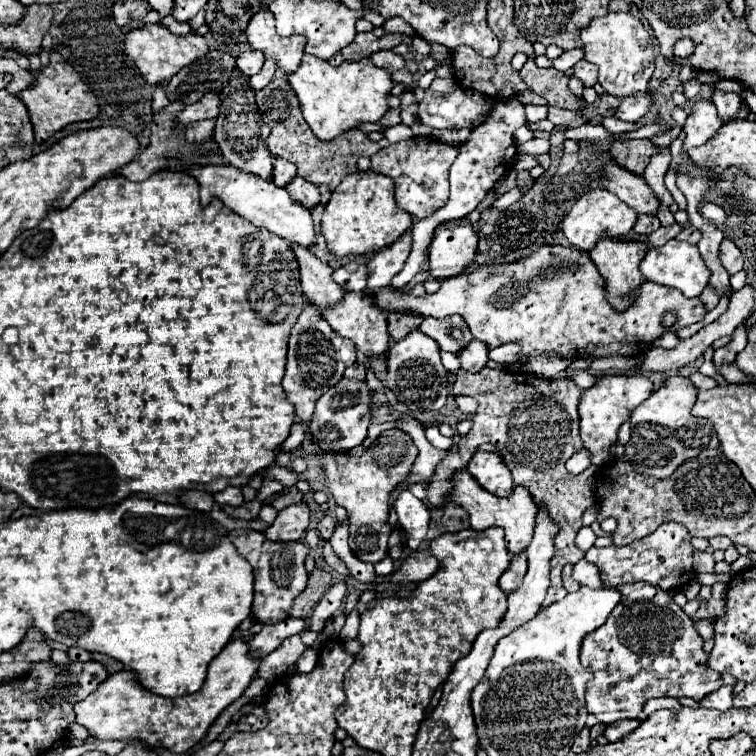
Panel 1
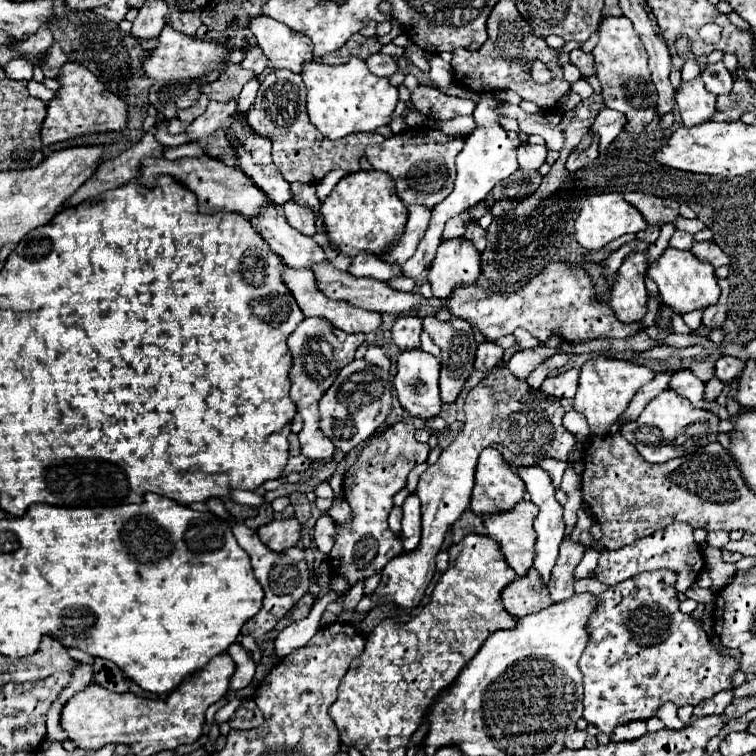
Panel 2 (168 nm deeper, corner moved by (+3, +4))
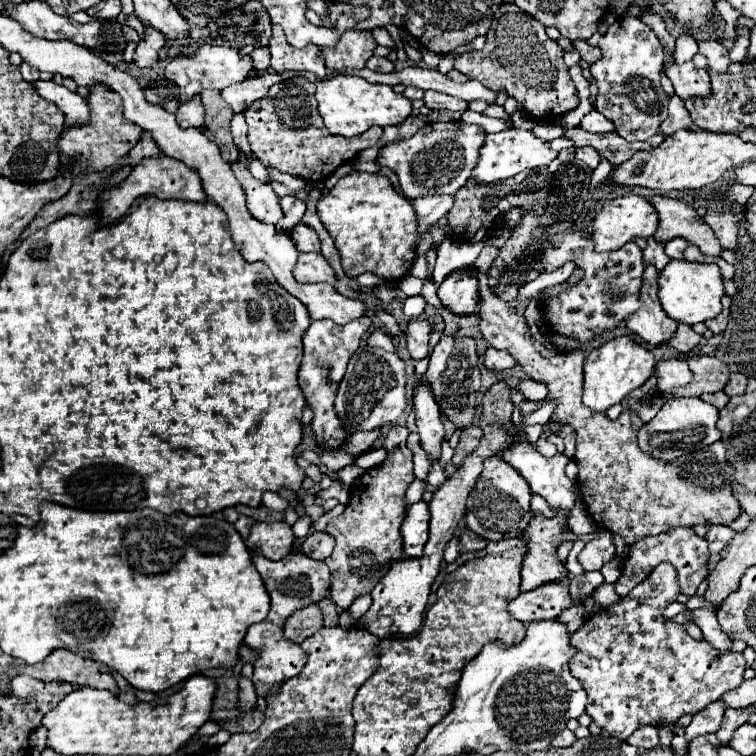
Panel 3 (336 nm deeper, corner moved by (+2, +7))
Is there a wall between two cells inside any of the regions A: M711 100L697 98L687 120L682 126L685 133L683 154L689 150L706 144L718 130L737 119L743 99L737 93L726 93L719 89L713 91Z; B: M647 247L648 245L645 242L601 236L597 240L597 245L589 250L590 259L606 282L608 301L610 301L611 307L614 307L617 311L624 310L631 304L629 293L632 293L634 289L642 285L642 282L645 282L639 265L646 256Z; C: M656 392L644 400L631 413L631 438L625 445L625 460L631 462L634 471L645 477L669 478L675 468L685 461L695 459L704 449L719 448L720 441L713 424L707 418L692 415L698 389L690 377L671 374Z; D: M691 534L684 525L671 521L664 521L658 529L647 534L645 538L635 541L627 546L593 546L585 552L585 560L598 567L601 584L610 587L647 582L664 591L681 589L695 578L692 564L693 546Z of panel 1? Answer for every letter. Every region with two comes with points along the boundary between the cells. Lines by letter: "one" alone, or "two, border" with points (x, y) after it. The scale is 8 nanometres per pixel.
A: two, border (711, 100), (716, 108), (717, 115), (723, 123)
B: one
C: one
D: one

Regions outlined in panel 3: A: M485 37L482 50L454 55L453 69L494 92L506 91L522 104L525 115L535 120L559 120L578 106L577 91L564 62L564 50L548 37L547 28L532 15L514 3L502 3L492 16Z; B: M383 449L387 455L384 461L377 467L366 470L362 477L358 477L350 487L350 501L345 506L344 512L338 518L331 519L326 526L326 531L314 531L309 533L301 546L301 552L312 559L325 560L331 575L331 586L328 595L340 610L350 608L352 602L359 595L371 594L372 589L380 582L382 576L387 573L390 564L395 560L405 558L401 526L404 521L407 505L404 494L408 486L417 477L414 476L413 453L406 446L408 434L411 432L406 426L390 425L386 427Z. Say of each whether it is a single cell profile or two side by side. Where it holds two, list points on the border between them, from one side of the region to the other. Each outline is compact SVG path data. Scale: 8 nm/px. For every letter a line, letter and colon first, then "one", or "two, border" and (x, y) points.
A: one
B: two, border (325, 531), (335, 538), (331, 553), (325, 560)

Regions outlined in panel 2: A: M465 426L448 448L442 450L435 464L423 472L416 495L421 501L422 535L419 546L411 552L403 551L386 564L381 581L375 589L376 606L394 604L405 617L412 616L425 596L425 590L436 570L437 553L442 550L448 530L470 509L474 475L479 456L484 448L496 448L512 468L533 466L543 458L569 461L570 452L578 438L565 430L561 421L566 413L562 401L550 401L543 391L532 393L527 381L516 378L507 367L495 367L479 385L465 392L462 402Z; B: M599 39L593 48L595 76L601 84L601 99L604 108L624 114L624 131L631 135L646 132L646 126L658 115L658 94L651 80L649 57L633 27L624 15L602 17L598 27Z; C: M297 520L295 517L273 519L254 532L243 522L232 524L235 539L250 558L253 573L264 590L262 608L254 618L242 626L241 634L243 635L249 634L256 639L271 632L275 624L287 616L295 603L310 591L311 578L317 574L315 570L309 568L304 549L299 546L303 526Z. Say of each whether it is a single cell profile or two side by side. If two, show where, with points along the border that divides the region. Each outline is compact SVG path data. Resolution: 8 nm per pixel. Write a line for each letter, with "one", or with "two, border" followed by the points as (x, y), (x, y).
A: one
B: one
C: two, border (256, 530), (258, 537), (273, 551), (280, 552), (292, 545), (298, 545)

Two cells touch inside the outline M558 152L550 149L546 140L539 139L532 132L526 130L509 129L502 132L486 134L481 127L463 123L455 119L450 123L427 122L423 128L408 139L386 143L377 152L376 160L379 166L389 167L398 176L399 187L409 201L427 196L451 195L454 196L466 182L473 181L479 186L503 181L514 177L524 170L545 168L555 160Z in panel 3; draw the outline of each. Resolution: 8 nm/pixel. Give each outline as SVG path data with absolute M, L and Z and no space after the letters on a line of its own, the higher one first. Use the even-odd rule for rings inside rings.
M455 119L450 123L427 122L408 139L386 143L377 152L379 166L389 167L398 176L399 187L409 201L427 196L454 196L470 181L477 154L487 134L481 127Z
M510 128L502 132L487 134L477 154L477 163L471 171L470 181L479 186L487 186L490 183L512 178L524 170L545 168L557 156L558 152L550 149L546 140L539 139L528 130Z

